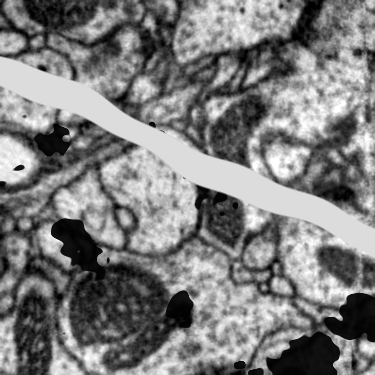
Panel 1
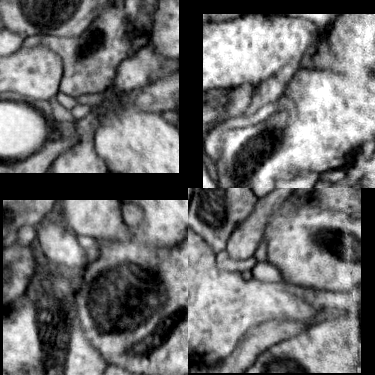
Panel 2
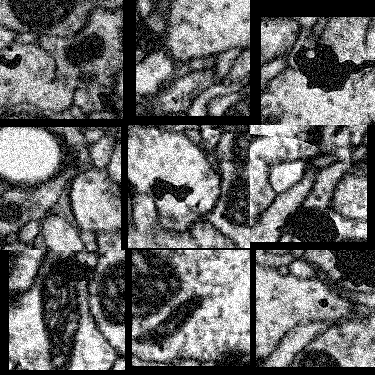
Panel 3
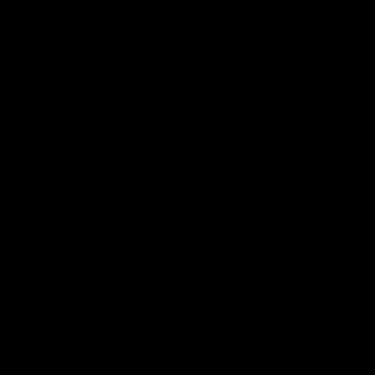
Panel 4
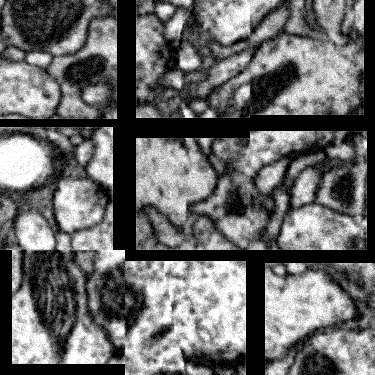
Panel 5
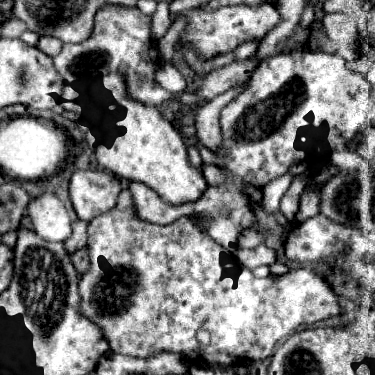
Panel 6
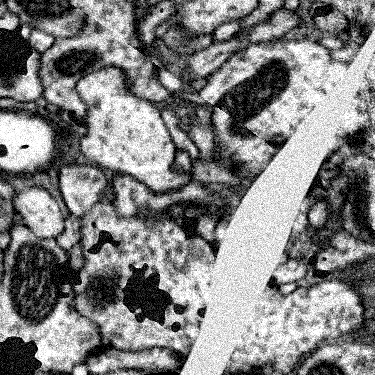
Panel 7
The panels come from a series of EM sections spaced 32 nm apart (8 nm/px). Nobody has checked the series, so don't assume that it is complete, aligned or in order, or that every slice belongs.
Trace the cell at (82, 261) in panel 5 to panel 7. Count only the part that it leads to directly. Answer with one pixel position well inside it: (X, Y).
(76, 255)

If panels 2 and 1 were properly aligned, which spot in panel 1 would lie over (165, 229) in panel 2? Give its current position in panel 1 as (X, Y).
(160, 234)

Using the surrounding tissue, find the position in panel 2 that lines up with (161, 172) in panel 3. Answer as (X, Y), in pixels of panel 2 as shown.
(139, 150)

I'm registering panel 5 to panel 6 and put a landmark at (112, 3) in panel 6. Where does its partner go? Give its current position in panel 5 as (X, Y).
(105, 10)

